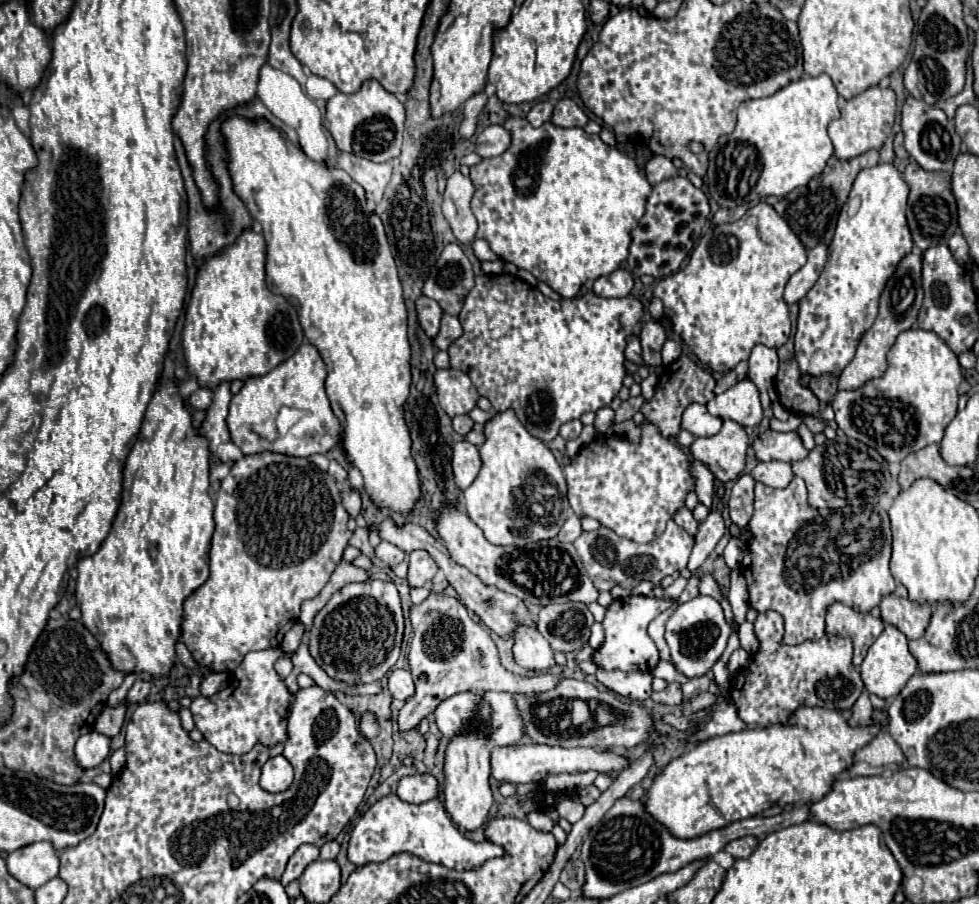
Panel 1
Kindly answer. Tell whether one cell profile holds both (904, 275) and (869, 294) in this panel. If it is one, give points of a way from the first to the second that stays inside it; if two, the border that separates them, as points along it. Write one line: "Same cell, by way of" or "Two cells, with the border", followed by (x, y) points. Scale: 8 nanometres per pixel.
Two cells, with the border (844, 370), (855, 355), (860, 337), (872, 327), (876, 320), (879, 311), (879, 300), (888, 279), (896, 271), (898, 263), (908, 253), (913, 252)

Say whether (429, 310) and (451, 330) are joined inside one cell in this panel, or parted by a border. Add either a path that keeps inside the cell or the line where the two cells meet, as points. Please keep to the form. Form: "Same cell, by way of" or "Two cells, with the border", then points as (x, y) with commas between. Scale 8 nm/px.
Two cells, with the border (433, 340), (438, 336), (438, 333), (440, 332), (441, 320), (445, 314)

